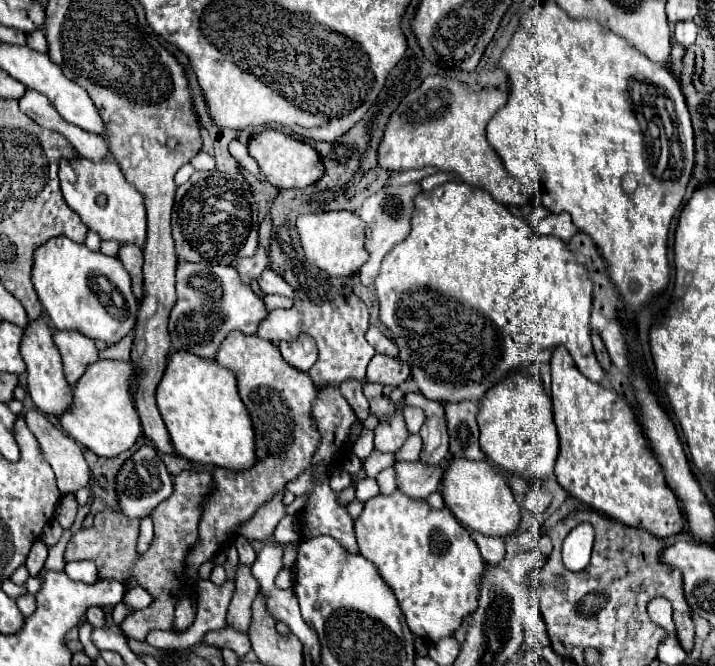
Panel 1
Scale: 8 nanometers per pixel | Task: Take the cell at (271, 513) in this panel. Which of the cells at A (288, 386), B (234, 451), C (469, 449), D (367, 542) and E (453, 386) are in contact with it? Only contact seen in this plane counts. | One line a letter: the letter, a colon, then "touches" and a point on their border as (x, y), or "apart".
A: touches (257, 510)
B: apart
C: apart
D: apart
E: apart

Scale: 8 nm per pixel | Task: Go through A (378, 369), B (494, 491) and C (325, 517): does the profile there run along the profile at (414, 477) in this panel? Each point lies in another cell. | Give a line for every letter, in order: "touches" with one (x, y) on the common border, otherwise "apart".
A: apart
B: touches (442, 478)
C: apart

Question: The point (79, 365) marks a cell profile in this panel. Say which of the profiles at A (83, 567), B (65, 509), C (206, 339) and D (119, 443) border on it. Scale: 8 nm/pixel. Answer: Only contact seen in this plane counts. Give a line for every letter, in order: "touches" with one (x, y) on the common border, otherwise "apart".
A: apart
B: apart
C: apart
D: touches (84, 372)

